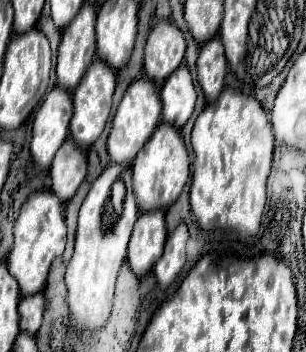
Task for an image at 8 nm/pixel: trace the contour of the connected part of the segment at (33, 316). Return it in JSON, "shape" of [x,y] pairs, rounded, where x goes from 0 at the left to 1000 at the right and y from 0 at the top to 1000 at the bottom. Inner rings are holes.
{"shape":[[[134,830],[69,847],[69,858],[62,858],[62,926],[69,926],[69,938],[88,943],[95,955],[114,955],[127,926],[134,926],[141,881],[147,881],[147,858],[141,858]]]}

